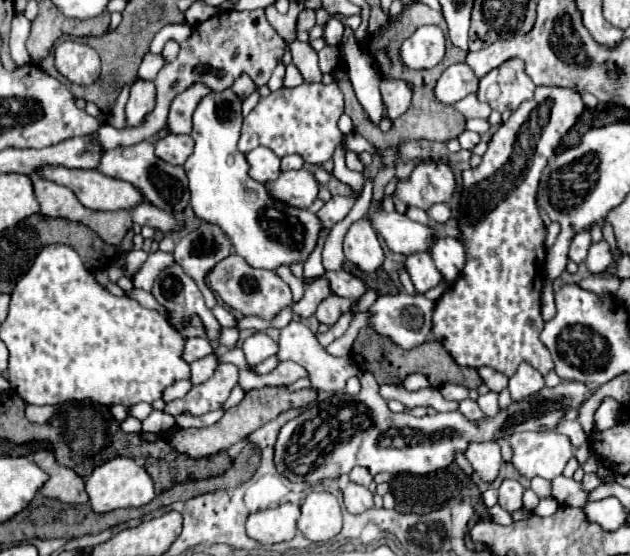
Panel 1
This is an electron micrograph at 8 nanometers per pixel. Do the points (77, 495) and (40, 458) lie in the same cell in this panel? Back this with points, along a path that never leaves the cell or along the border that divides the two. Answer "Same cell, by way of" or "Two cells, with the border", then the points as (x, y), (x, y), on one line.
Same cell, by way of (63, 474)

